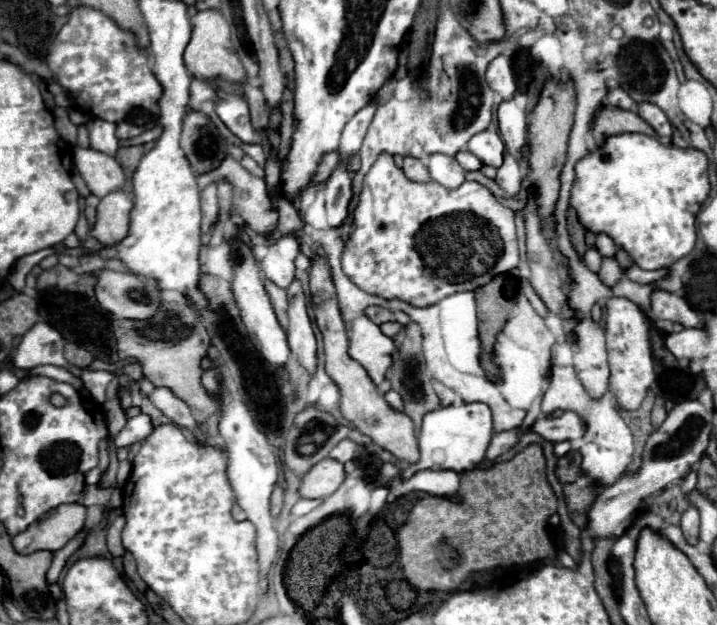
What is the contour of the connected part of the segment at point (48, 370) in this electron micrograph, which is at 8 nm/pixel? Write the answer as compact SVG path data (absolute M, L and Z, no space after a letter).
M36 366L36 368L32 368L28 372L28 376L50 376L54 380L58 380L58 382L70 382L70 384L74 384L78 392L84 390L84 386L82 386L82 382L78 378L74 378L70 372L66 372L66 370L58 368L58 366Z

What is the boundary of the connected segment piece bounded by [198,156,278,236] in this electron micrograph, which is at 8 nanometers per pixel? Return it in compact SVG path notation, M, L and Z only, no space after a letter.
M226 156L226 158L220 162L218 168L214 168L214 170L210 170L210 172L198 176L198 186L200 186L200 188L206 188L208 184L212 184L212 182L216 182L216 180L226 180L228 184L232 184L234 194L236 194L236 196L232 198L232 208L250 224L250 228L254 228L254 230L256 230L258 234L262 234L262 236L268 236L268 234L274 232L276 222L278 222L278 212L276 212L276 210L272 208L272 204L270 204L270 198L268 198L268 194L266 194L266 184L264 184L262 178L258 178L258 176L250 174L248 170L244 170L242 164L236 162L232 156Z

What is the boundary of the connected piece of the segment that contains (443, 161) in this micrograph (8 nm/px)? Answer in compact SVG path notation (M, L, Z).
M428 154L424 156L424 164L430 172L430 178L436 180L438 184L446 186L448 190L458 188L464 182L464 168L456 162L456 158L446 156L446 154Z

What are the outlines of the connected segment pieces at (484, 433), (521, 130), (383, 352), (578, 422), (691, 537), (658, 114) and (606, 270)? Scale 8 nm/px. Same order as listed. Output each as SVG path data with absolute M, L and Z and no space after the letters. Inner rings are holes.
M482 402L432 410L422 422L422 460L416 464L420 470L454 470L456 474L476 470L486 460L484 454L492 440L492 434L492 414L490 408Z
M514 94L510 100L498 104L498 128L508 152L522 160L522 146L528 142L528 124L526 124L526 96Z
M364 314L352 322L348 336L348 354L352 360L364 366L374 384L384 380L392 362L394 342L380 332L380 328Z
M564 412L560 418L540 418L530 426L530 430L548 442L574 440L584 434L582 418L574 412Z
M690 506L684 516L682 516L682 522L680 522L680 528L684 532L684 538L688 544L696 546L700 540L698 540L698 526L700 526L700 516L698 516L698 510L694 510L694 506Z
M642 102L642 104L638 104L638 114L656 130L658 136L670 136L672 134L672 126L670 126L666 114L658 106L654 106L650 102Z
M604 258L602 260L602 268L600 268L600 272L598 272L598 276L600 276L600 280L606 284L606 286L614 286L622 276L624 276L624 272L620 270L620 266L618 266L618 262L616 262L616 258Z

